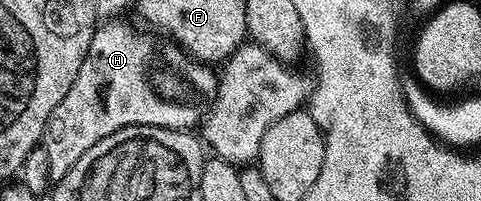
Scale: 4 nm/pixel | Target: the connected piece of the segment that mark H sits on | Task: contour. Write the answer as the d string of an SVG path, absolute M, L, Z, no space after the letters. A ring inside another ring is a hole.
M117 19L110 23L102 22L93 34L87 57L83 57L83 65L79 65L79 73L75 73L75 81L71 81L71 89L67 89L67 97L63 97L59 105L55 105L51 117L45 123L43 146L49 162L50 180L63 178L71 165L75 165L75 161L79 161L79 157L83 157L83 153L87 153L87 149L95 145L95 141L124 127L151 125L176 131L196 128L202 122L203 108L206 106L207 96L214 90L215 83L212 78L209 80L209 75L205 72L208 70L204 66L192 66L186 71L181 63L172 67L165 60L164 53L147 36L137 35L135 28L128 27Z

